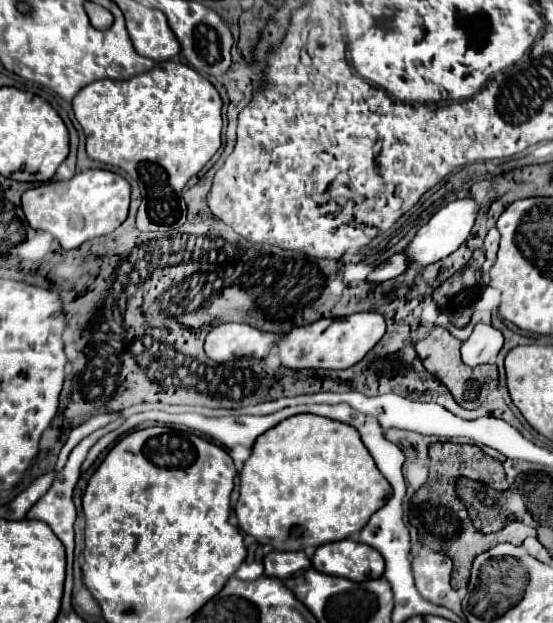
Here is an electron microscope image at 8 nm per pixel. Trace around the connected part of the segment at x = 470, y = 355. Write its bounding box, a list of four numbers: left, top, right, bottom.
[462,324,504,366]

